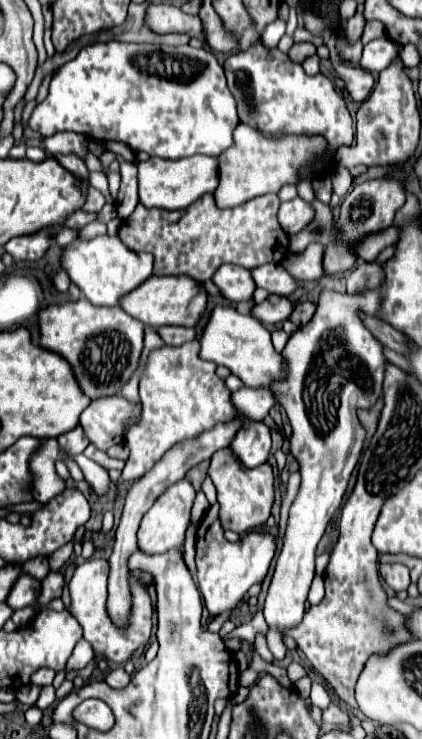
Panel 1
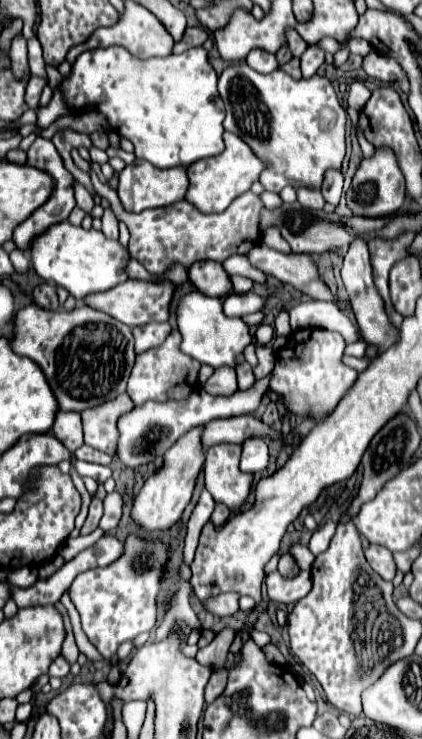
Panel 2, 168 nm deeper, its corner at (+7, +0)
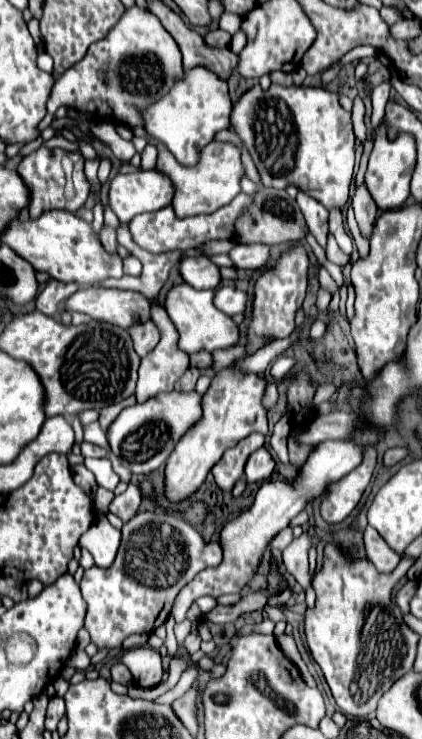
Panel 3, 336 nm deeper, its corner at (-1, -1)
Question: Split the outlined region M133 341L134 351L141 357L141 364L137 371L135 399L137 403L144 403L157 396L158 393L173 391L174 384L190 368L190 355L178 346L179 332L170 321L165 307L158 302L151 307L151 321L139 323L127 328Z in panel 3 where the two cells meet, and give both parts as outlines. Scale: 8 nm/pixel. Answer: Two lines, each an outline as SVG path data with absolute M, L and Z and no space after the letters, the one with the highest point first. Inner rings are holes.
M158 302L155 303L154 307L151 307L151 321L158 327L161 338L159 338L157 346L148 355L141 357L135 388L135 399L137 403L147 402L149 398L157 396L158 393L173 391L174 384L190 368L190 355L178 346L178 329L170 321L170 316L166 313L165 307Z
M152 321L136 324L127 330L133 341L134 351L139 357L148 355L161 338L158 327Z

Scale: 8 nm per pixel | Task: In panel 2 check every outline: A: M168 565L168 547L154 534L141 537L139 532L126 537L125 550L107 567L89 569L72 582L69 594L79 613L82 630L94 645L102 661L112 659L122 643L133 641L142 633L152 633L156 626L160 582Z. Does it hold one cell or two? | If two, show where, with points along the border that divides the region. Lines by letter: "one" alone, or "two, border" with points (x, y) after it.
A: one

